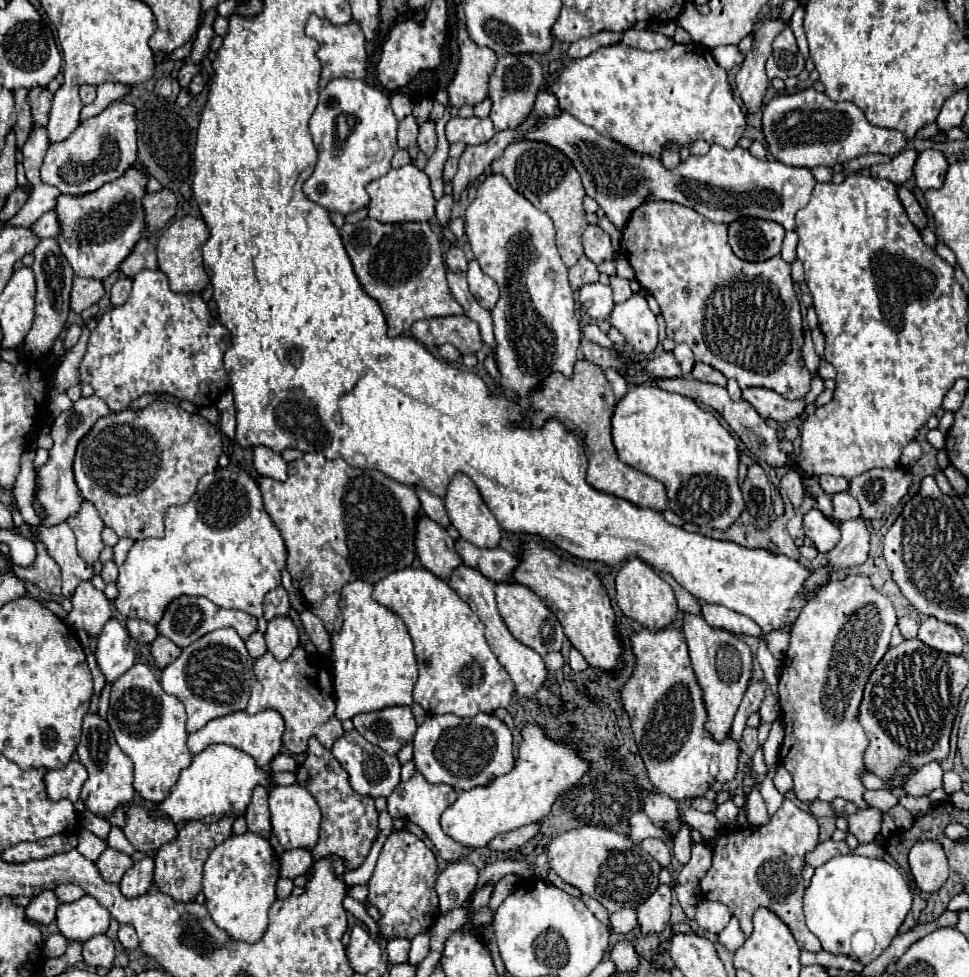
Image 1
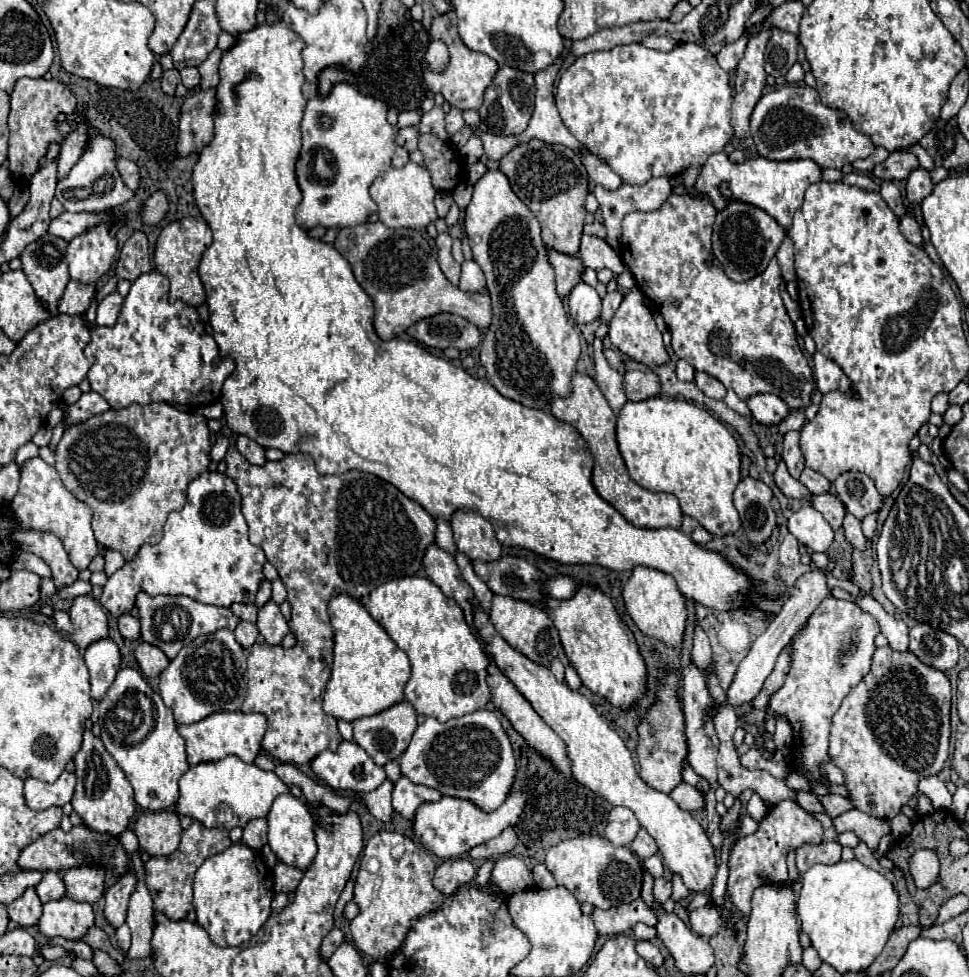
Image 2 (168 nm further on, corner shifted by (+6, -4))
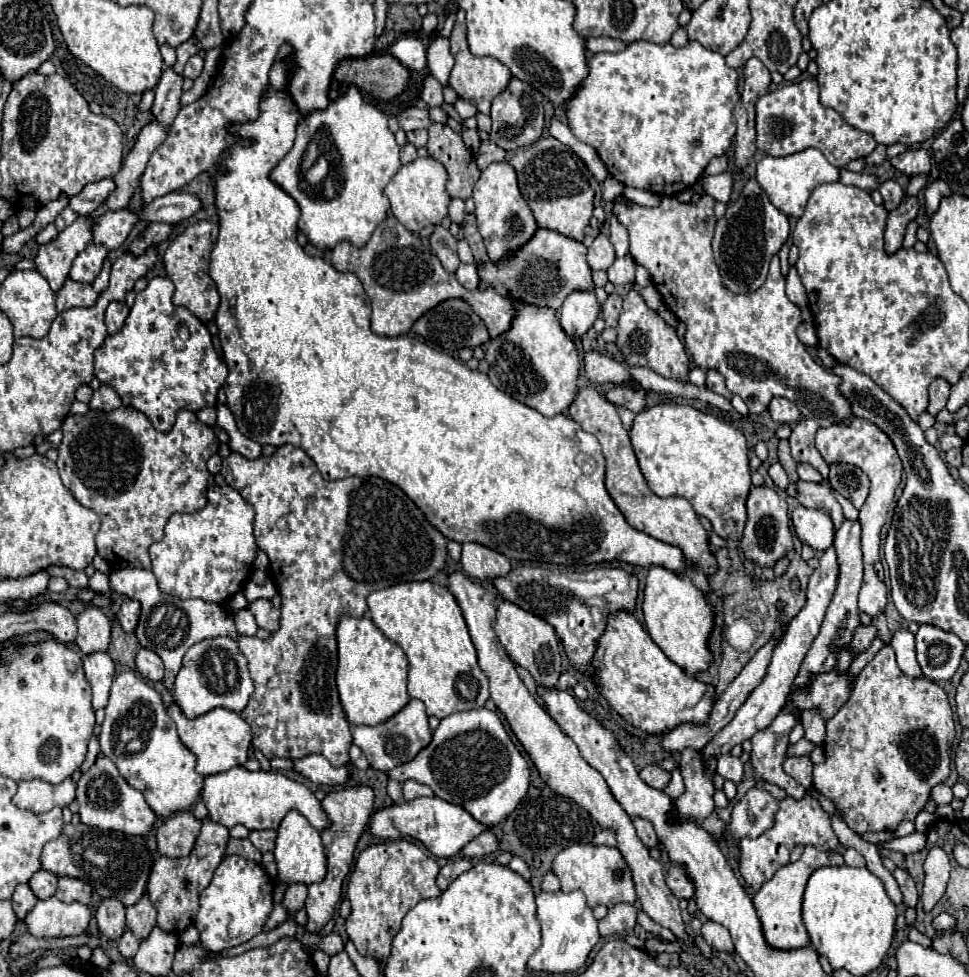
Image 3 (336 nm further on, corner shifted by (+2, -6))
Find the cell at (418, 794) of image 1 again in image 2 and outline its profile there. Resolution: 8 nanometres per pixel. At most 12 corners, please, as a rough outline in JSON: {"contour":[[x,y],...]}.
{"contour":[[407,777],[393,785],[393,809],[413,819],[421,803],[441,799],[437,789]]}

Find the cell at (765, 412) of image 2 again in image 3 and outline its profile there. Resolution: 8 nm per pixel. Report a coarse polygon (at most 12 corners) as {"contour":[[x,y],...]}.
{"contour":[[771,399],[769,415],[777,423],[795,423],[801,413],[787,399]]}

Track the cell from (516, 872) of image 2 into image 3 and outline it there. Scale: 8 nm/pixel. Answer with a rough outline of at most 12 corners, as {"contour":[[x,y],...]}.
{"contour":[[513,857],[509,869],[531,881],[529,867],[519,857]]}

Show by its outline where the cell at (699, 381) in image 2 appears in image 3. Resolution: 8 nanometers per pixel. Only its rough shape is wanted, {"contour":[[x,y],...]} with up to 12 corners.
{"contour":[[707,371],[707,389],[731,399],[725,379],[717,371]]}

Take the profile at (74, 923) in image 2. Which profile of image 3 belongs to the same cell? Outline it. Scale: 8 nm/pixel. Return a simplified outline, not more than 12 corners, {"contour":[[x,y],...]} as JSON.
{"contour":[[57,897],[37,901],[25,923],[35,937],[85,933],[91,911]]}

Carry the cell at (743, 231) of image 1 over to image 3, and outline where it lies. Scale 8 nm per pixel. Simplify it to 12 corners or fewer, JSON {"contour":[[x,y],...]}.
{"contour":[[749,179],[717,221],[715,263],[745,295],[765,283],[789,219]]}

